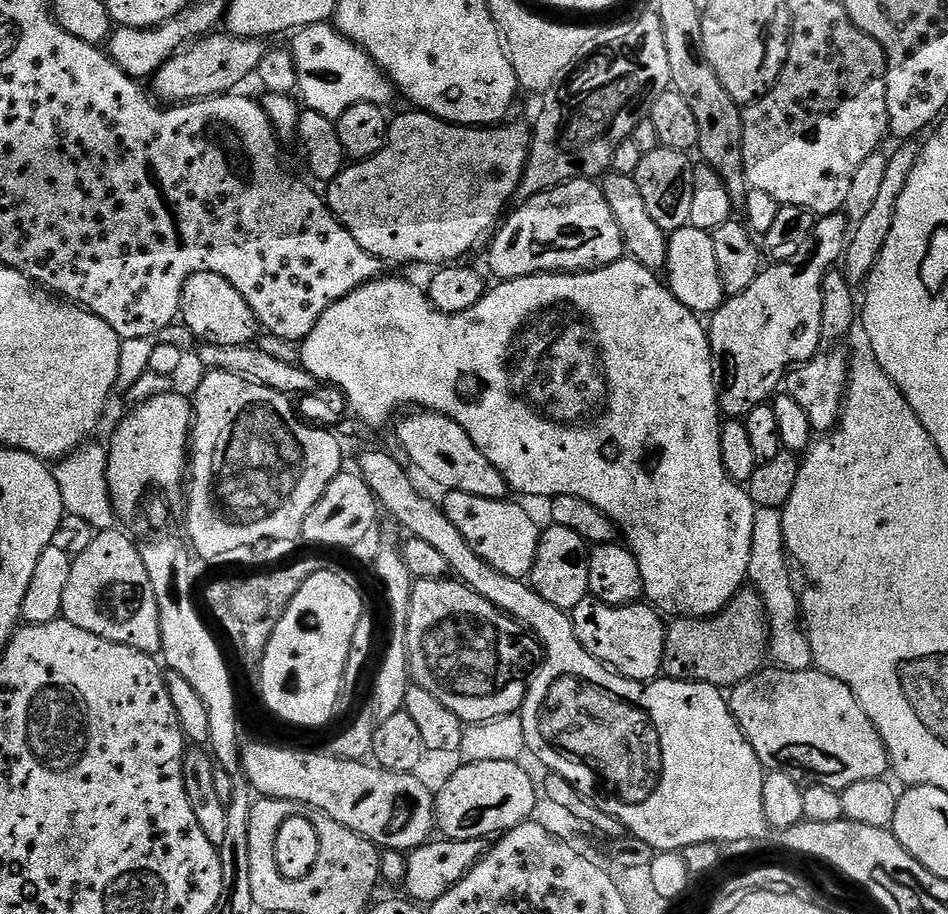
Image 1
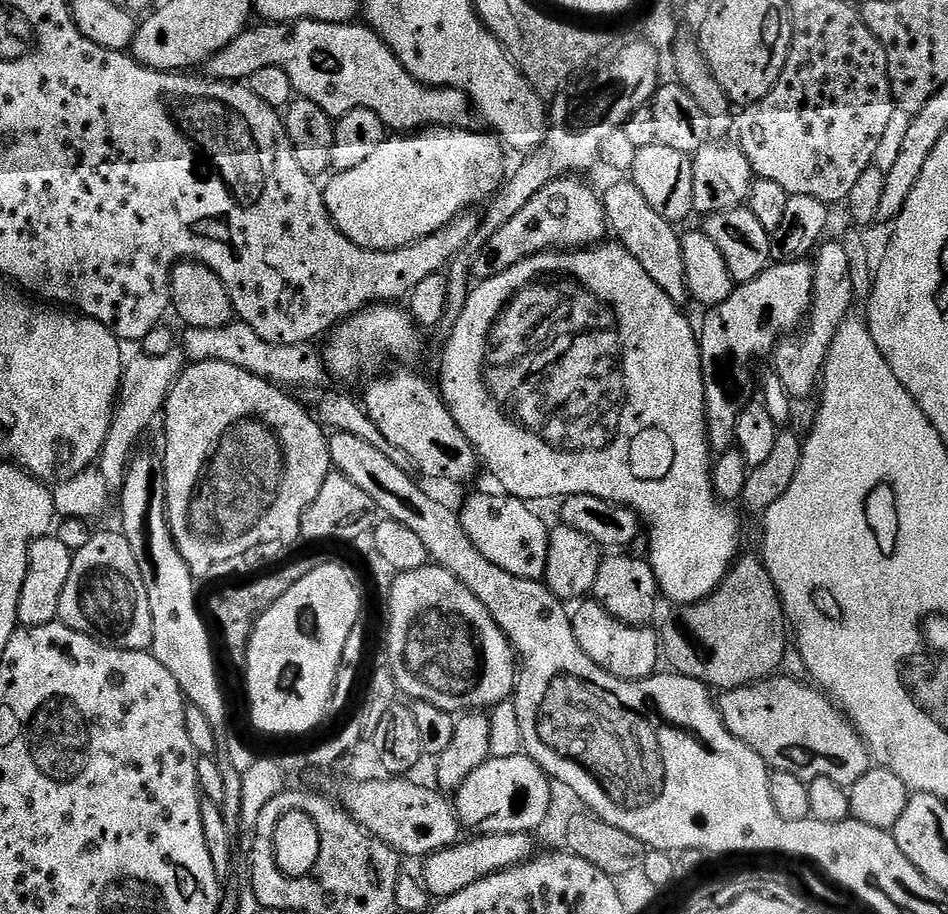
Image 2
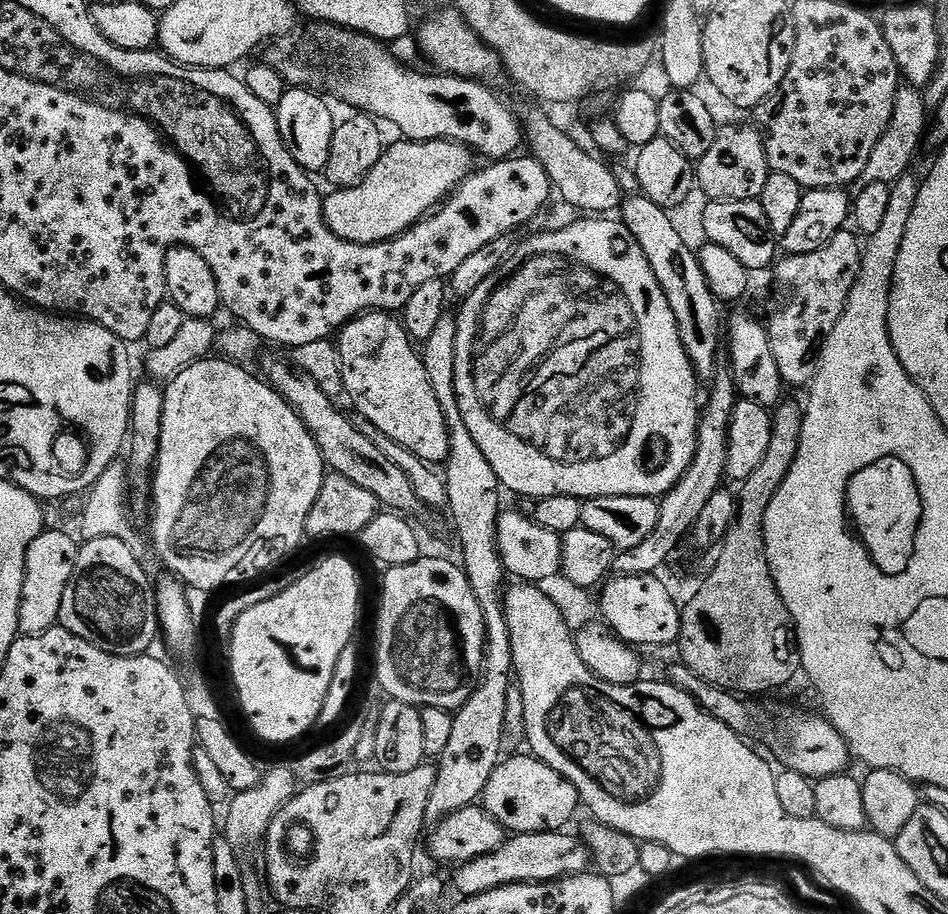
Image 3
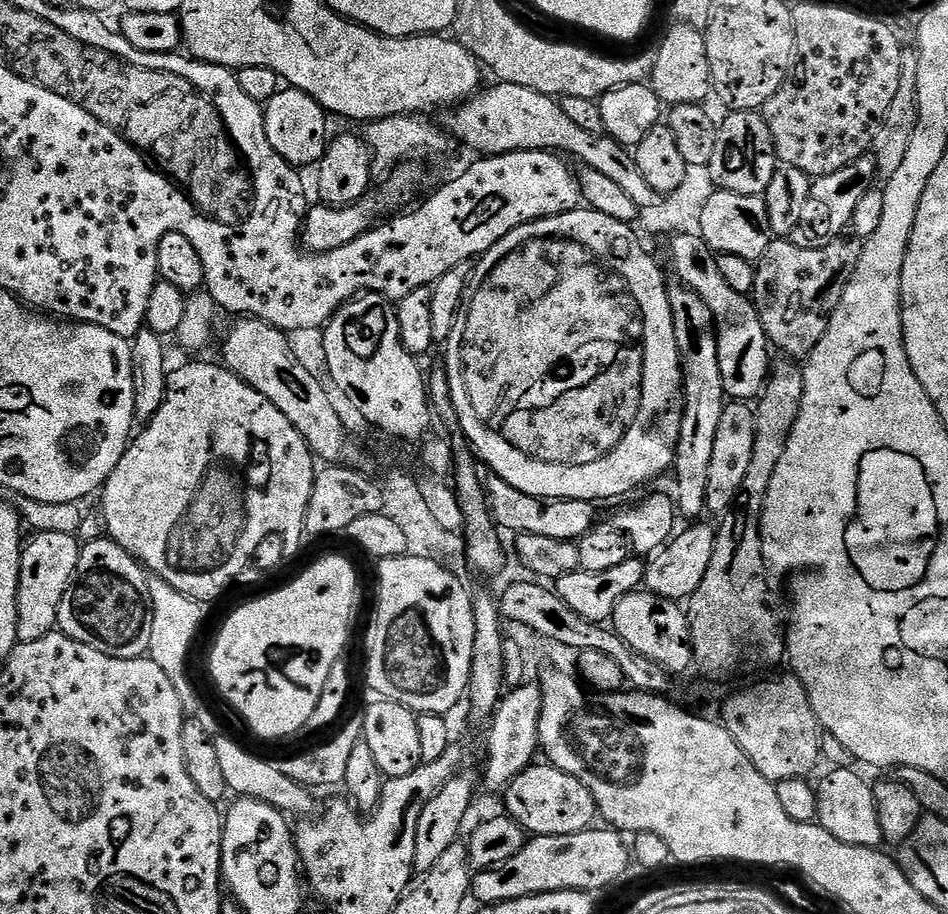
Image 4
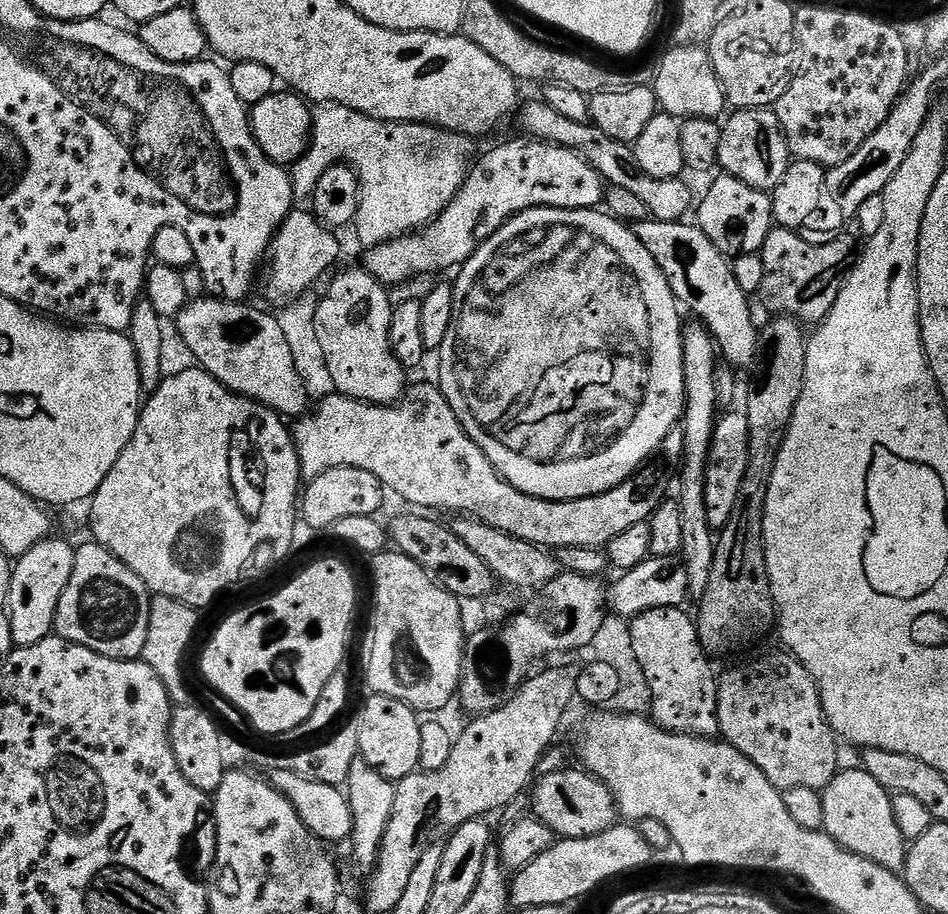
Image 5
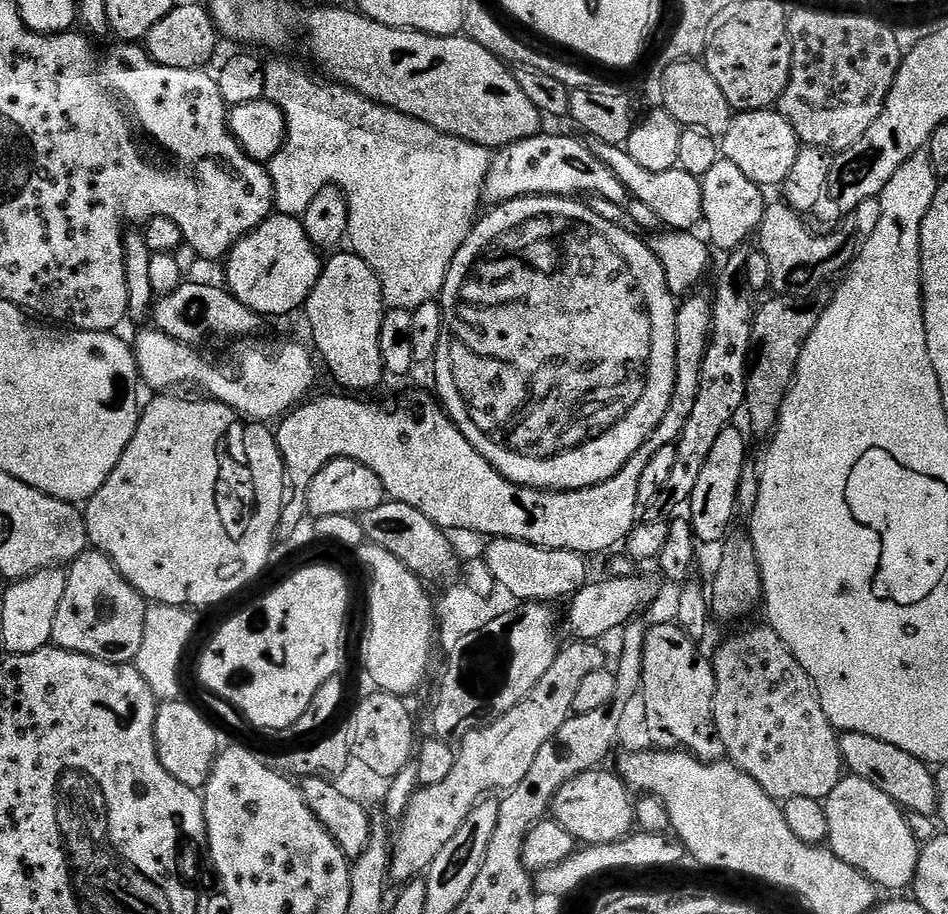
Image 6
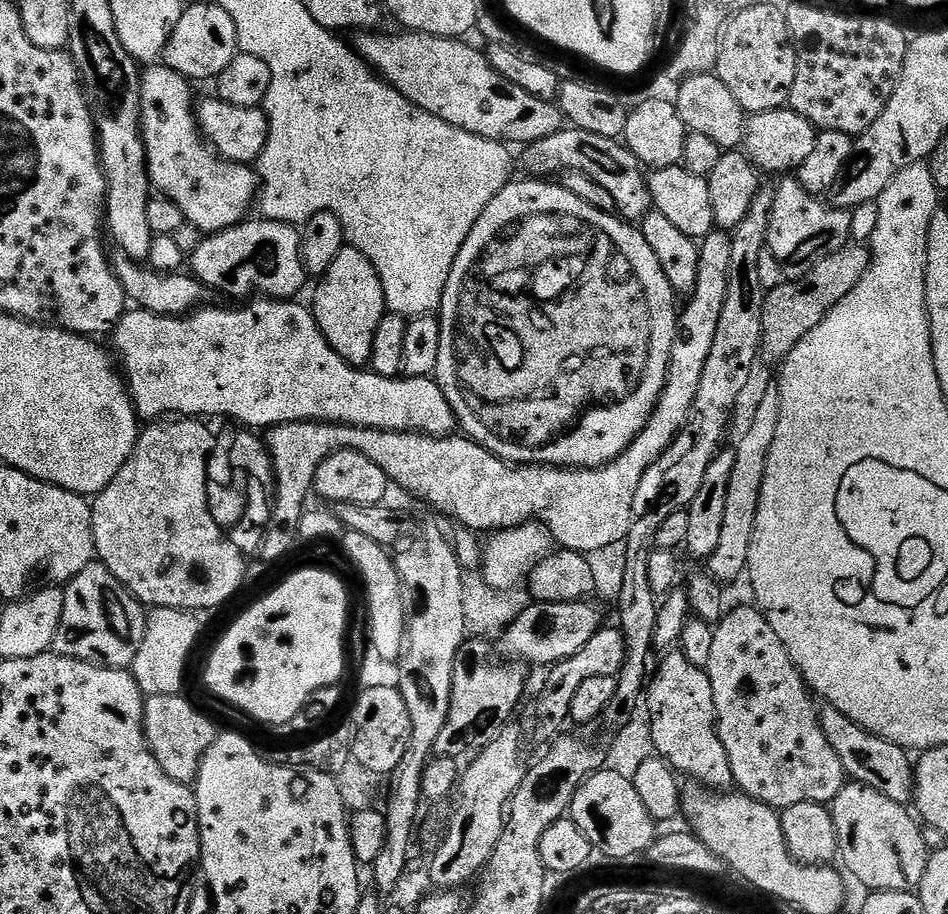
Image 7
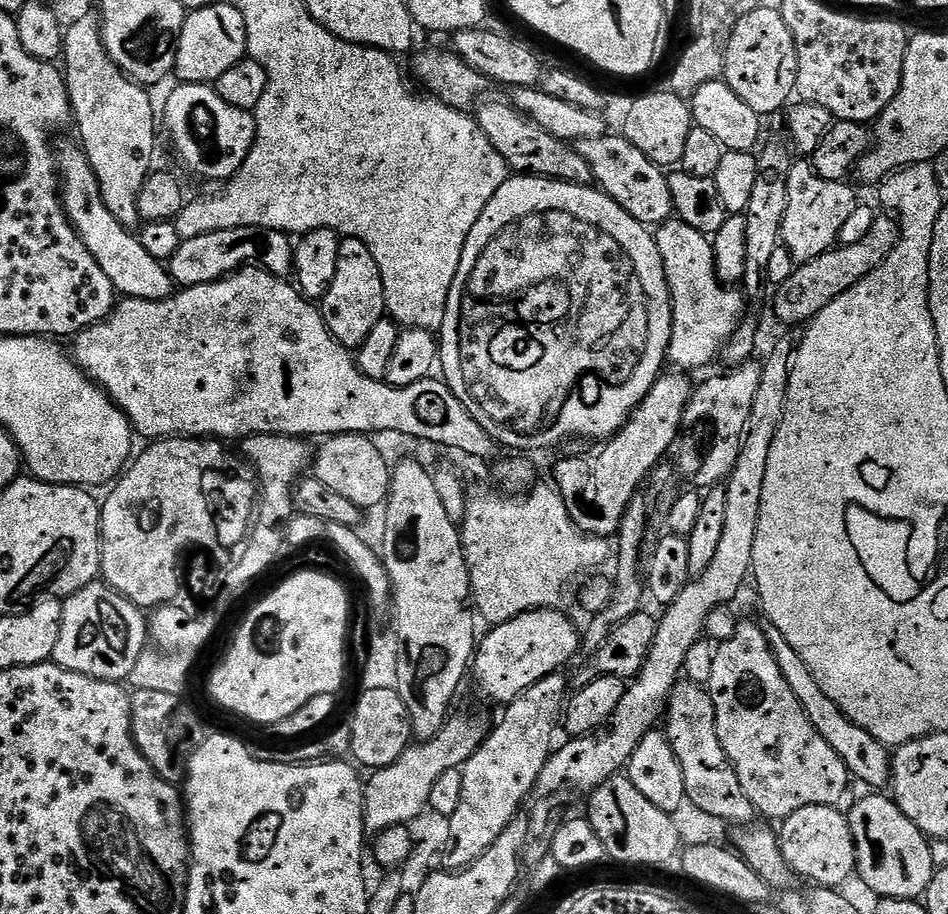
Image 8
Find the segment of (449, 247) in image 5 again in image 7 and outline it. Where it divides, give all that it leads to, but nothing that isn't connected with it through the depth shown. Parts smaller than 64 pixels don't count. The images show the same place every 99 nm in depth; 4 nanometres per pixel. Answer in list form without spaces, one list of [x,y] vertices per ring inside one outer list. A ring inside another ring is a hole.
[[[564,126],[560,131],[527,145],[523,152],[524,168],[528,171],[525,173],[529,177],[552,178],[563,171],[586,174],[586,178],[598,182],[598,186],[610,190],[616,203],[615,211],[623,219],[639,222],[647,212],[653,211],[645,169],[619,139],[602,138],[602,134],[590,134],[590,130]]]

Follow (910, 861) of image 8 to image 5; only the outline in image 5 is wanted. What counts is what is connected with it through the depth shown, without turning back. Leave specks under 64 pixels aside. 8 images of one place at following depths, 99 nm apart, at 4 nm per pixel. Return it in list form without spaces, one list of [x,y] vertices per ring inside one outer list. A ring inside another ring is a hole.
[[[863,767],[846,768],[837,771],[834,779],[822,790],[823,831],[846,851],[899,873],[904,866],[906,841],[898,826],[894,826],[892,796],[882,786],[878,786],[878,781],[870,778]]]

